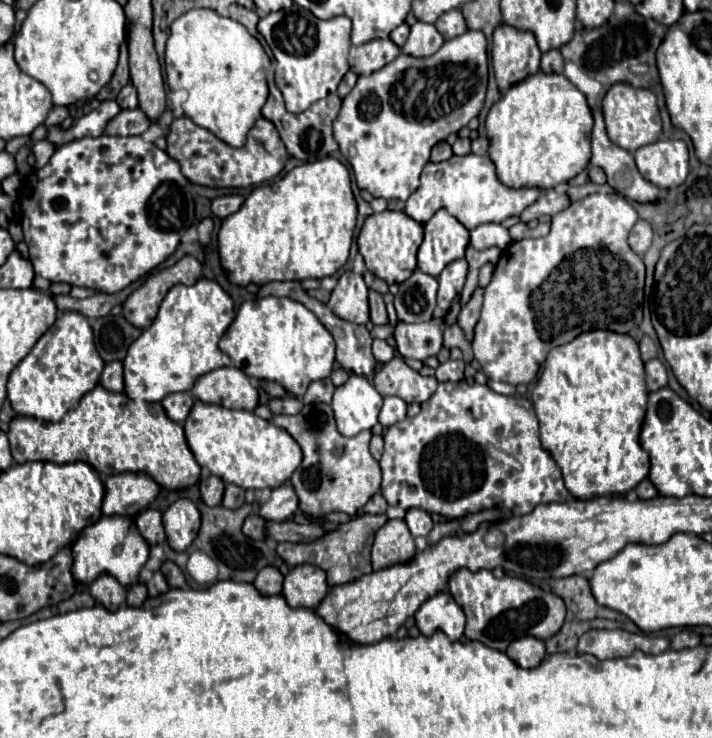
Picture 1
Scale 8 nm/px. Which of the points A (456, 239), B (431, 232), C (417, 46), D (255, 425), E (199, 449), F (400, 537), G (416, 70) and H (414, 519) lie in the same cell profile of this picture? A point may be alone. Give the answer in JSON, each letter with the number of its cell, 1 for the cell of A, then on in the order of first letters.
{"A":1,"B":1,"C":2,"D":3,"E":3,"F":4,"G":5,"H":6}

